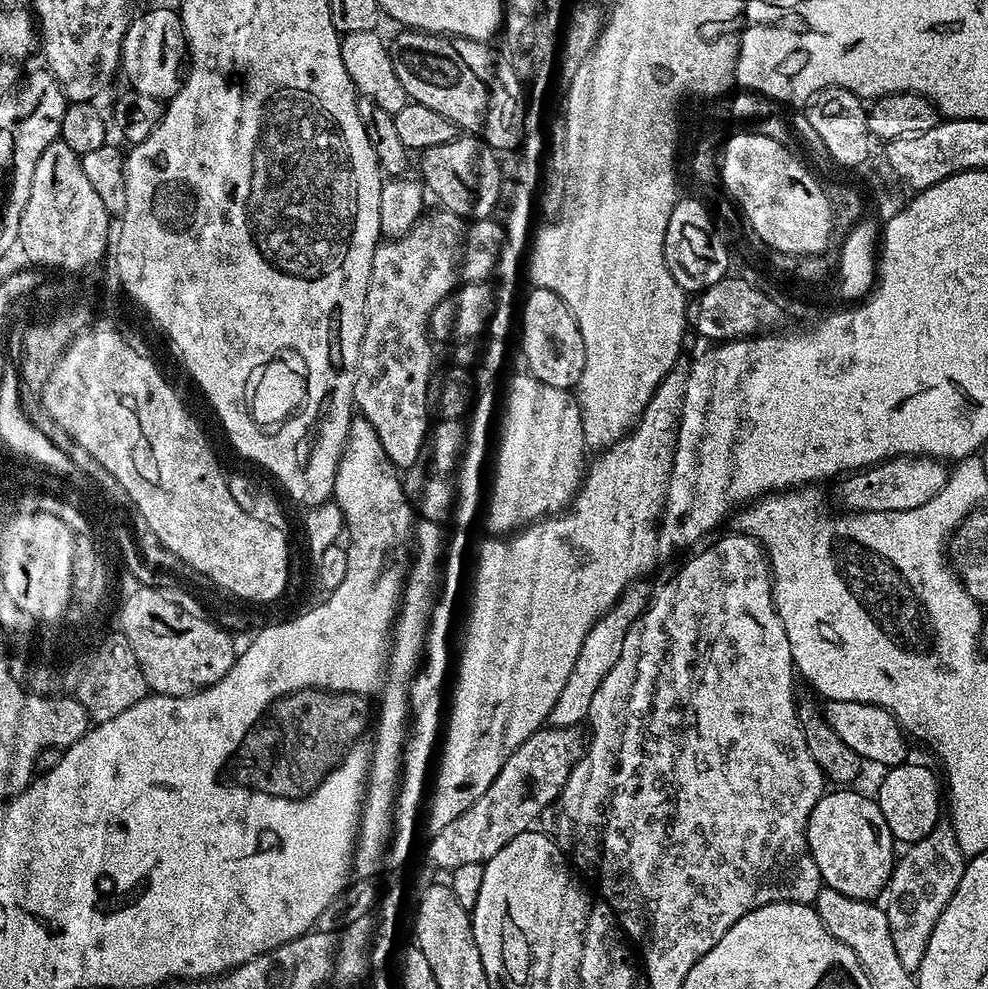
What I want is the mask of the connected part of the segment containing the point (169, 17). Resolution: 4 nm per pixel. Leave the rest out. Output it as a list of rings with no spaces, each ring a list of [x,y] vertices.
[[[152,8],[144,12],[140,17],[133,19],[128,25],[122,50],[120,51],[120,66],[122,76],[128,79],[127,87],[138,94],[150,94],[150,98],[167,102],[176,95],[182,83],[182,68],[180,72],[180,55],[186,52],[186,41],[184,38],[184,27],[180,21],[179,11],[168,8]]]

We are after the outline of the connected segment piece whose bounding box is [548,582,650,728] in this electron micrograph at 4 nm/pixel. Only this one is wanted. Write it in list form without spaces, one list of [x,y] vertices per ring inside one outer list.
[[[637,582],[631,588],[627,588],[616,600],[612,607],[586,634],[586,642],[582,642],[582,650],[578,654],[578,662],[574,662],[574,670],[570,670],[570,678],[566,680],[566,687],[562,690],[561,697],[554,704],[554,710],[550,710],[548,724],[554,728],[575,728],[583,725],[588,719],[590,710],[590,698],[594,698],[594,690],[610,674],[610,666],[618,662],[618,654],[622,654],[622,642],[626,638],[626,630],[630,630],[637,618],[648,607],[650,588],[647,583]]]

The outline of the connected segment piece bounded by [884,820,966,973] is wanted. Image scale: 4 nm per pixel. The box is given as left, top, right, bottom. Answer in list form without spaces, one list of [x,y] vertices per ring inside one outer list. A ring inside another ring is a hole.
[[[939,821],[932,831],[919,838],[920,840],[908,847],[893,863],[886,885],[889,903],[884,906],[894,948],[898,951],[902,966],[910,973],[919,969],[929,936],[933,933],[934,923],[953,897],[954,890],[958,888],[966,863],[949,821]]]

